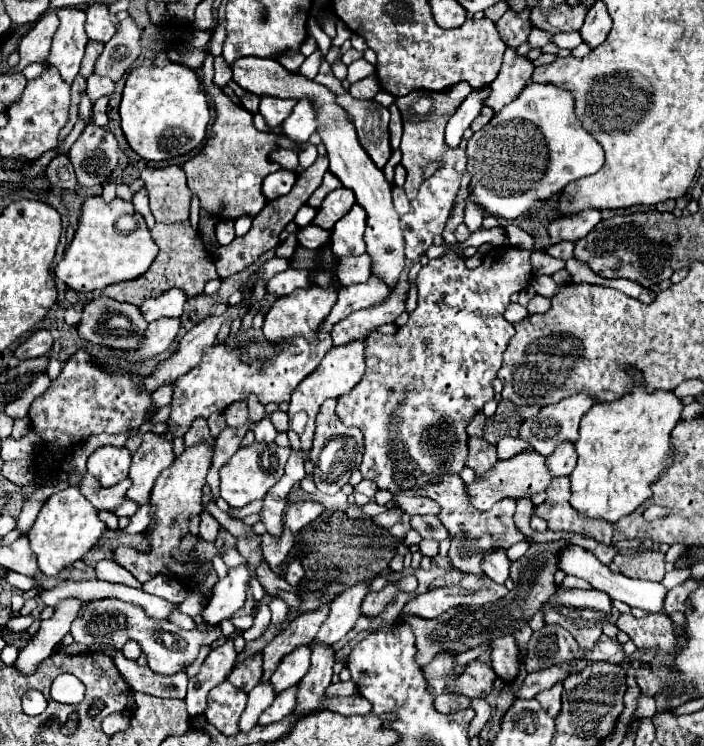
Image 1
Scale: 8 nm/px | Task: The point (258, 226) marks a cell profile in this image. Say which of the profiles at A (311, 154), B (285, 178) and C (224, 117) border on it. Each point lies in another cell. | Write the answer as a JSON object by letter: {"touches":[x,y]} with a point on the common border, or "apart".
{"A":{"touches":[308,166]},"B":{"touches":[284,194]},"C":{"touches":[260,210]}}

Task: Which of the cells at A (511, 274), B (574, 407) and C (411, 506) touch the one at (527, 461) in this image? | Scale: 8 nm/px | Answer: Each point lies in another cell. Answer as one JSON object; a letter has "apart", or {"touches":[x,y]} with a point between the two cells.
{"A":{"touches":[488,508]},"B":{"touches":[539,452]},"C":"apart"}

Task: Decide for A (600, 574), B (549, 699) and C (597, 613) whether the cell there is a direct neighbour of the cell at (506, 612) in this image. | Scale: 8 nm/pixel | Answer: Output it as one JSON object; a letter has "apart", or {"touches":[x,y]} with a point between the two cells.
{"A":{"touches":[557,556]},"B":"apart","C":{"touches":[548,598]}}

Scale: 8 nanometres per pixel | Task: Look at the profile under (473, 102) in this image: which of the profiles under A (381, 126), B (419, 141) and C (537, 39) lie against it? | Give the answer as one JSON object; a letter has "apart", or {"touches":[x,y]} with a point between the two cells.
{"A":"apart","B":{"touches":[449,119]},"C":"apart"}

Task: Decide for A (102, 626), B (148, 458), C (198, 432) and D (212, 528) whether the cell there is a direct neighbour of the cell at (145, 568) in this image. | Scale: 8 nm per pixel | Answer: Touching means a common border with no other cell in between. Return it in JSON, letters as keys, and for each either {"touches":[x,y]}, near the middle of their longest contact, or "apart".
{"A":"apart","B":{"touches":[157,477]},"C":{"touches":[199,443]},"D":{"touches":[203,539]}}

